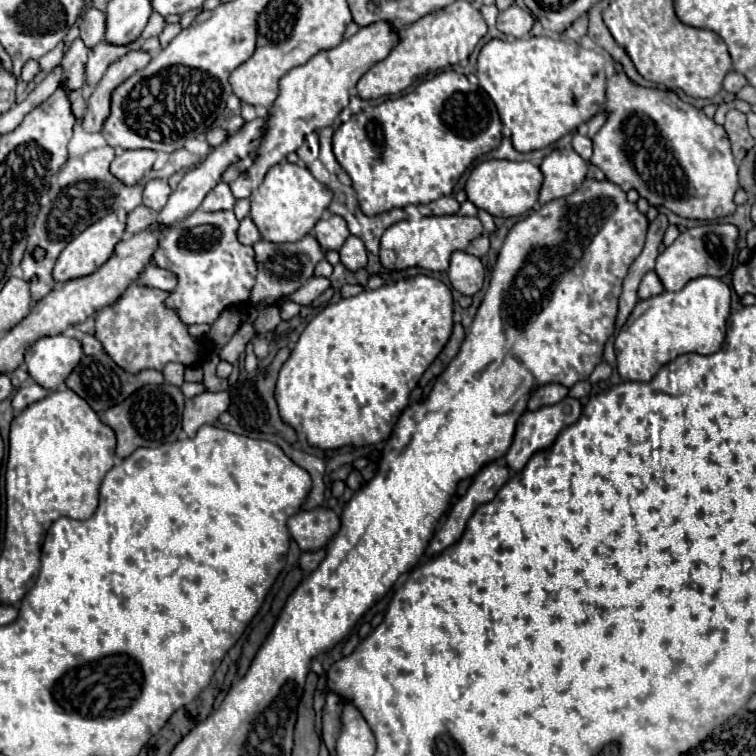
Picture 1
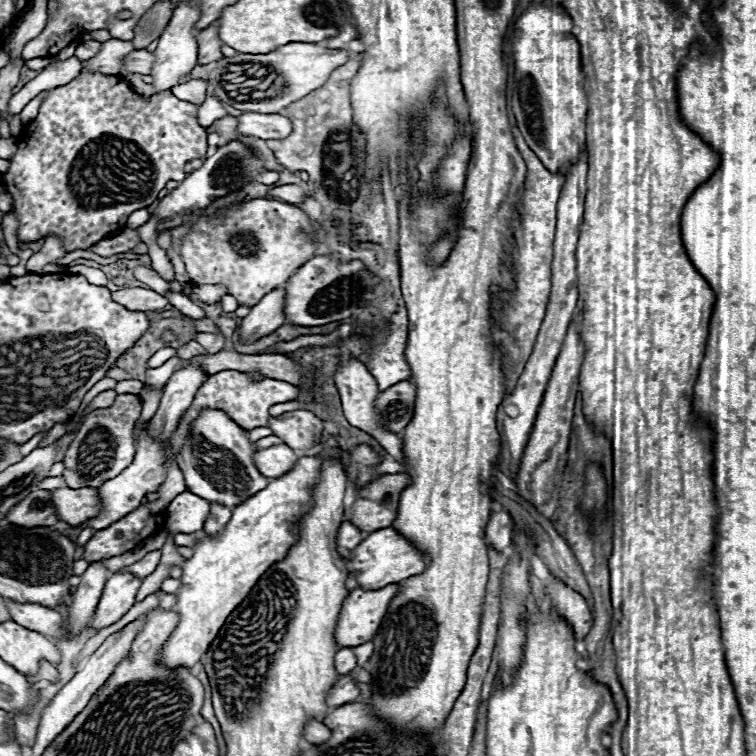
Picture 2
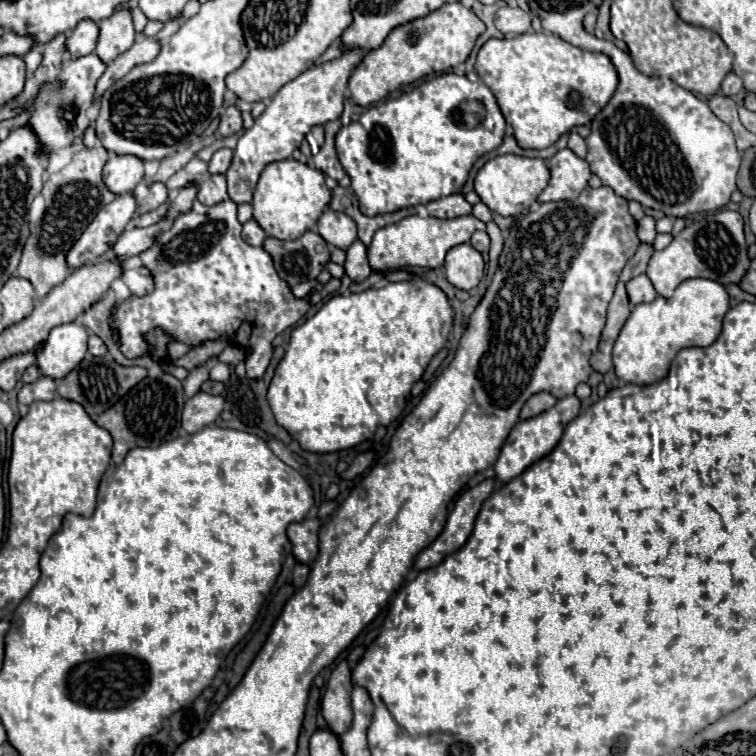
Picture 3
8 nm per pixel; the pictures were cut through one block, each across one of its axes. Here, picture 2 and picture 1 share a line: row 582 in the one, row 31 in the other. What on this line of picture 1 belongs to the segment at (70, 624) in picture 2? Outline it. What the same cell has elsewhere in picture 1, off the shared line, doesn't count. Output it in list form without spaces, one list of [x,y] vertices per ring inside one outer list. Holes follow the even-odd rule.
[[[92,8],[84,14],[80,22],[80,38],[86,44],[86,48],[96,46],[98,42],[104,40],[104,30],[106,30],[106,16],[104,12]]]

